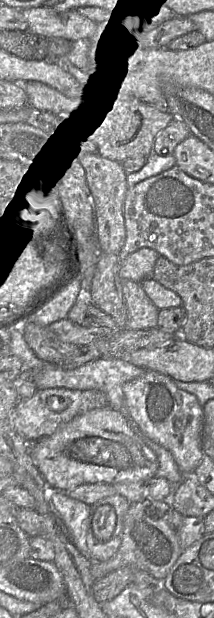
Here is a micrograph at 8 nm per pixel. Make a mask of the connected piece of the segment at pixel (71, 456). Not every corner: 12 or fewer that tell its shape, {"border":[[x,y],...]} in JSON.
{"border":[[90,410],[31,444],[50,490],[154,477],[126,415]]}

